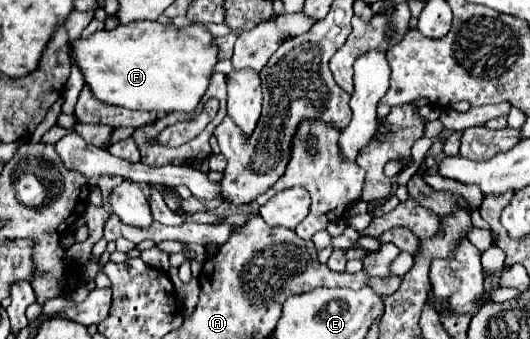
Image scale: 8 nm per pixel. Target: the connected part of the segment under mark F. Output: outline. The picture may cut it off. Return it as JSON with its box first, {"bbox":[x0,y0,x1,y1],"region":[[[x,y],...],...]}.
{"bbox":[70,21,218,113],"region":[[[136,21],[128,25],[118,25],[108,31],[102,29],[88,39],[70,41],[70,63],[74,63],[82,75],[84,83],[90,87],[92,95],[108,105],[120,105],[126,109],[142,109],[142,111],[162,111],[162,113],[194,113],[200,103],[204,91],[208,89],[212,67],[218,61],[216,45],[212,43],[212,35],[204,25],[190,25],[178,29],[176,25],[160,25],[156,21]]]}

